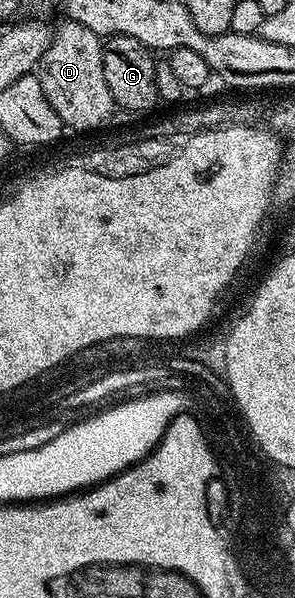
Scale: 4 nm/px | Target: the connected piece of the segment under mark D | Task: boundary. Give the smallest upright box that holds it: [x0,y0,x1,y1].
[35,21,115,131]

